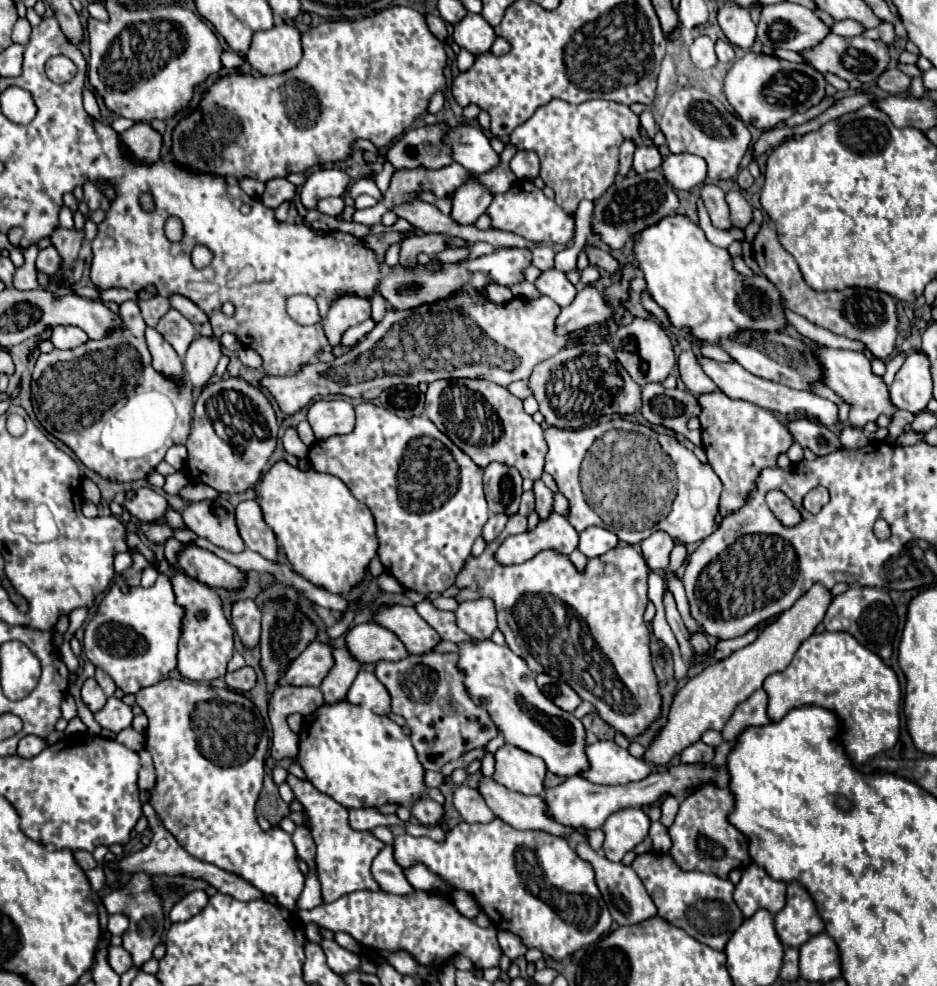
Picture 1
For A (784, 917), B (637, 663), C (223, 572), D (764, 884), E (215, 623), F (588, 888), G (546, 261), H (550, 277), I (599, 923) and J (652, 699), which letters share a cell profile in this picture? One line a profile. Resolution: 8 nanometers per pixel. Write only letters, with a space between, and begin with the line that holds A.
A
B J
C
D
E
F I
G
H

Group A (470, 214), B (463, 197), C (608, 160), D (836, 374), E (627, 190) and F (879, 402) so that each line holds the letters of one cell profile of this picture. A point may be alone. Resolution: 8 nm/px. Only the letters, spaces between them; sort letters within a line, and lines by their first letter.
A B
C
D F
E

